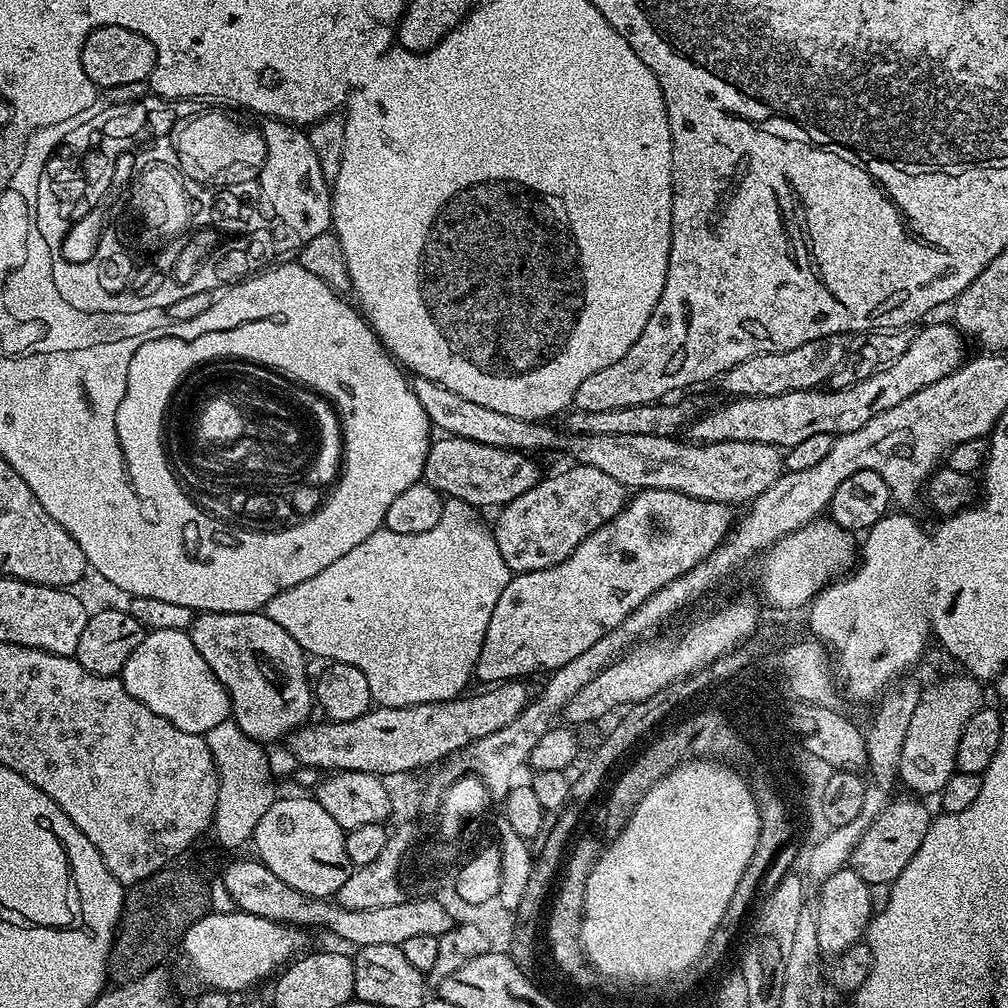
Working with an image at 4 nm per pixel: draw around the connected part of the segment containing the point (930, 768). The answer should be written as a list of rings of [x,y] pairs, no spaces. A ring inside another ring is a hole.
[[[967,674],[959,675],[948,676],[933,688],[925,687],[920,693],[918,706],[914,706],[914,714],[910,714],[910,727],[906,729],[906,740],[902,742],[898,776],[902,784],[904,780],[905,786],[916,792],[939,794],[942,786],[950,782],[958,770],[956,755],[962,730],[966,730],[966,722],[970,722],[972,715],[985,703],[981,681]]]

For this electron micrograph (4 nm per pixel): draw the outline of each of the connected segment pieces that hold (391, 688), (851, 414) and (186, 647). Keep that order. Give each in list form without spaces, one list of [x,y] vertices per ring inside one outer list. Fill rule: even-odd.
[[[448,498],[439,522],[430,530],[422,530],[422,534],[398,534],[382,526],[314,578],[274,594],[262,611],[278,622],[305,653],[313,652],[324,662],[350,663],[362,670],[379,707],[455,700],[467,689],[468,679],[473,679],[490,614],[494,614],[498,597],[514,575],[498,550],[493,529],[479,524],[480,516],[473,504]]]
[[[925,323],[919,329],[906,349],[906,354],[894,362],[894,366],[886,366],[886,370],[878,370],[870,378],[862,378],[845,388],[828,388],[827,390],[805,390],[778,394],[777,396],[746,396],[732,398],[721,408],[708,412],[698,420],[693,419],[687,425],[686,436],[693,444],[718,442],[756,442],[775,445],[780,450],[792,448],[795,444],[804,444],[815,436],[835,438],[858,430],[858,426],[866,426],[870,418],[882,414],[882,410],[890,410],[898,406],[910,394],[918,394],[918,390],[926,390],[926,386],[934,386],[938,378],[946,378],[946,374],[954,374],[966,362],[964,356],[965,337],[959,328],[948,324]]]
[[[149,631],[138,650],[126,658],[126,666],[118,676],[138,702],[178,726],[178,730],[186,730],[186,734],[204,736],[214,730],[218,722],[229,719],[232,711],[232,699],[222,682],[218,682],[214,670],[206,666],[206,658],[194,650],[194,642],[187,631]]]

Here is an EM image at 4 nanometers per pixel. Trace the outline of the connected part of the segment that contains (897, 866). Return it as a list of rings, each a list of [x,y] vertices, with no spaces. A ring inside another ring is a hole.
[[[893,799],[870,822],[870,826],[858,838],[858,846],[854,846],[850,866],[870,886],[876,884],[891,885],[893,880],[906,870],[906,866],[918,854],[922,846],[922,838],[926,838],[928,827],[932,825],[933,813],[928,813],[928,808],[924,804],[919,804],[916,800],[896,800]]]

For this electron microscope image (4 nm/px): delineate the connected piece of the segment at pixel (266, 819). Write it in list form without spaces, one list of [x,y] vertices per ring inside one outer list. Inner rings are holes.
[[[311,795],[288,796],[285,800],[273,800],[270,810],[262,814],[262,822],[258,822],[255,832],[252,833],[251,843],[256,844],[255,855],[258,859],[267,868],[274,870],[274,874],[278,874],[278,878],[282,878],[286,886],[294,886],[294,890],[307,896],[332,898],[339,893],[342,882],[346,882],[350,871],[345,835],[345,828],[338,826],[338,822],[334,822],[334,818],[330,818],[330,814],[326,814],[326,810],[322,810],[322,806]]]

